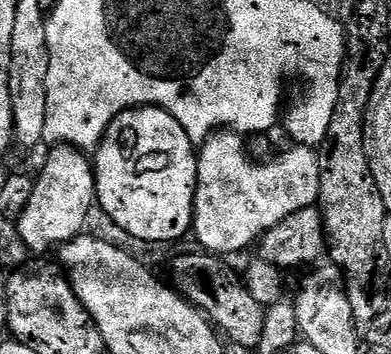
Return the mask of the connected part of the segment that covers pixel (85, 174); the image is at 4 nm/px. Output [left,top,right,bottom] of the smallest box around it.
[17,145,96,254]

